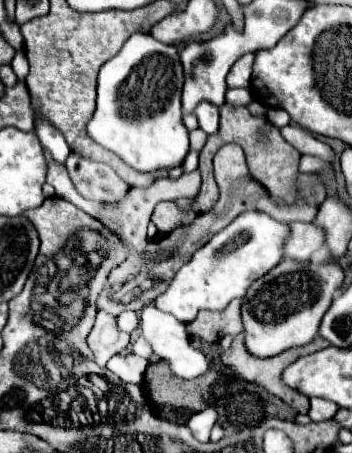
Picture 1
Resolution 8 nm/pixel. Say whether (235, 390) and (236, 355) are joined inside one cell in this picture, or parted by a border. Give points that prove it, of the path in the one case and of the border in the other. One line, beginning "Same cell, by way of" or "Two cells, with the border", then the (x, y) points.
Two cells, with the border (222, 352), (220, 358), (223, 365), (231, 368), (232, 372), (240, 380), (258, 385), (260, 388), (265, 389), (267, 393), (275, 396)

